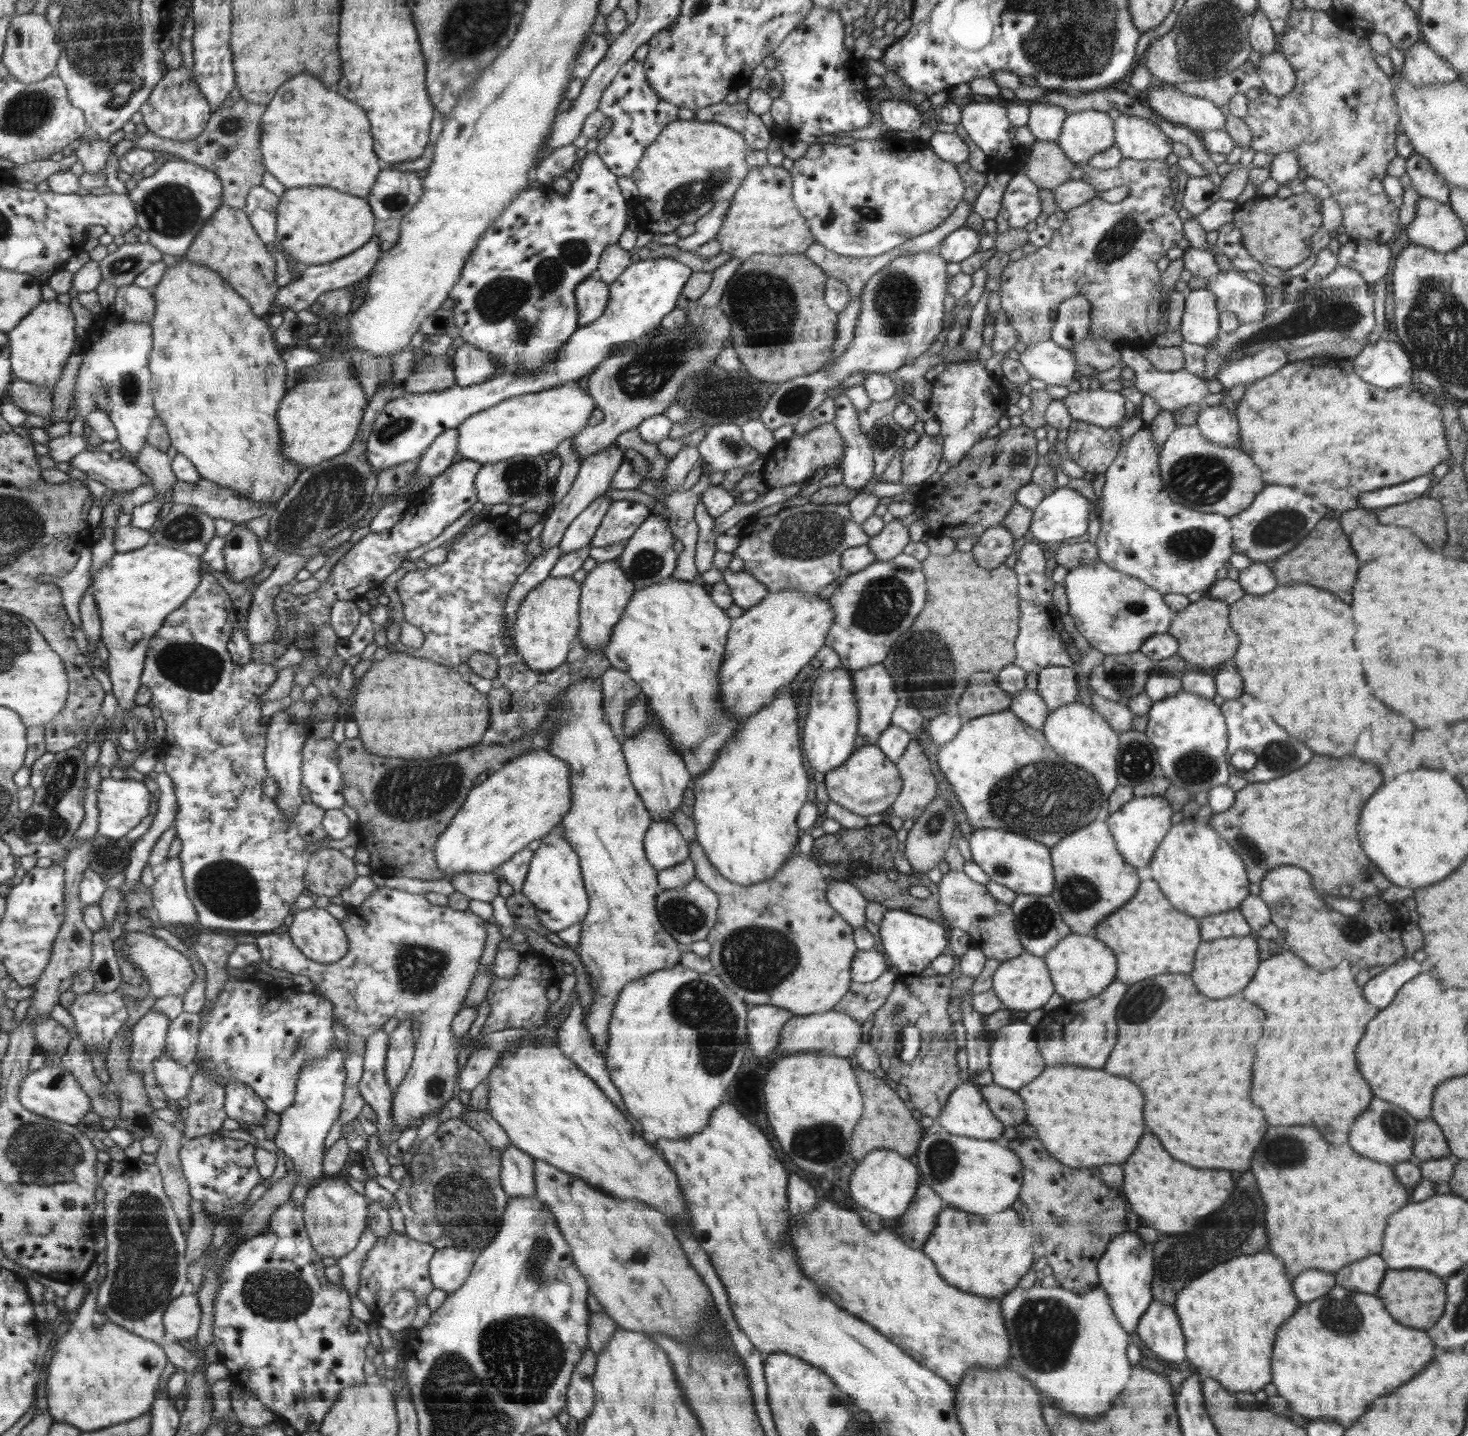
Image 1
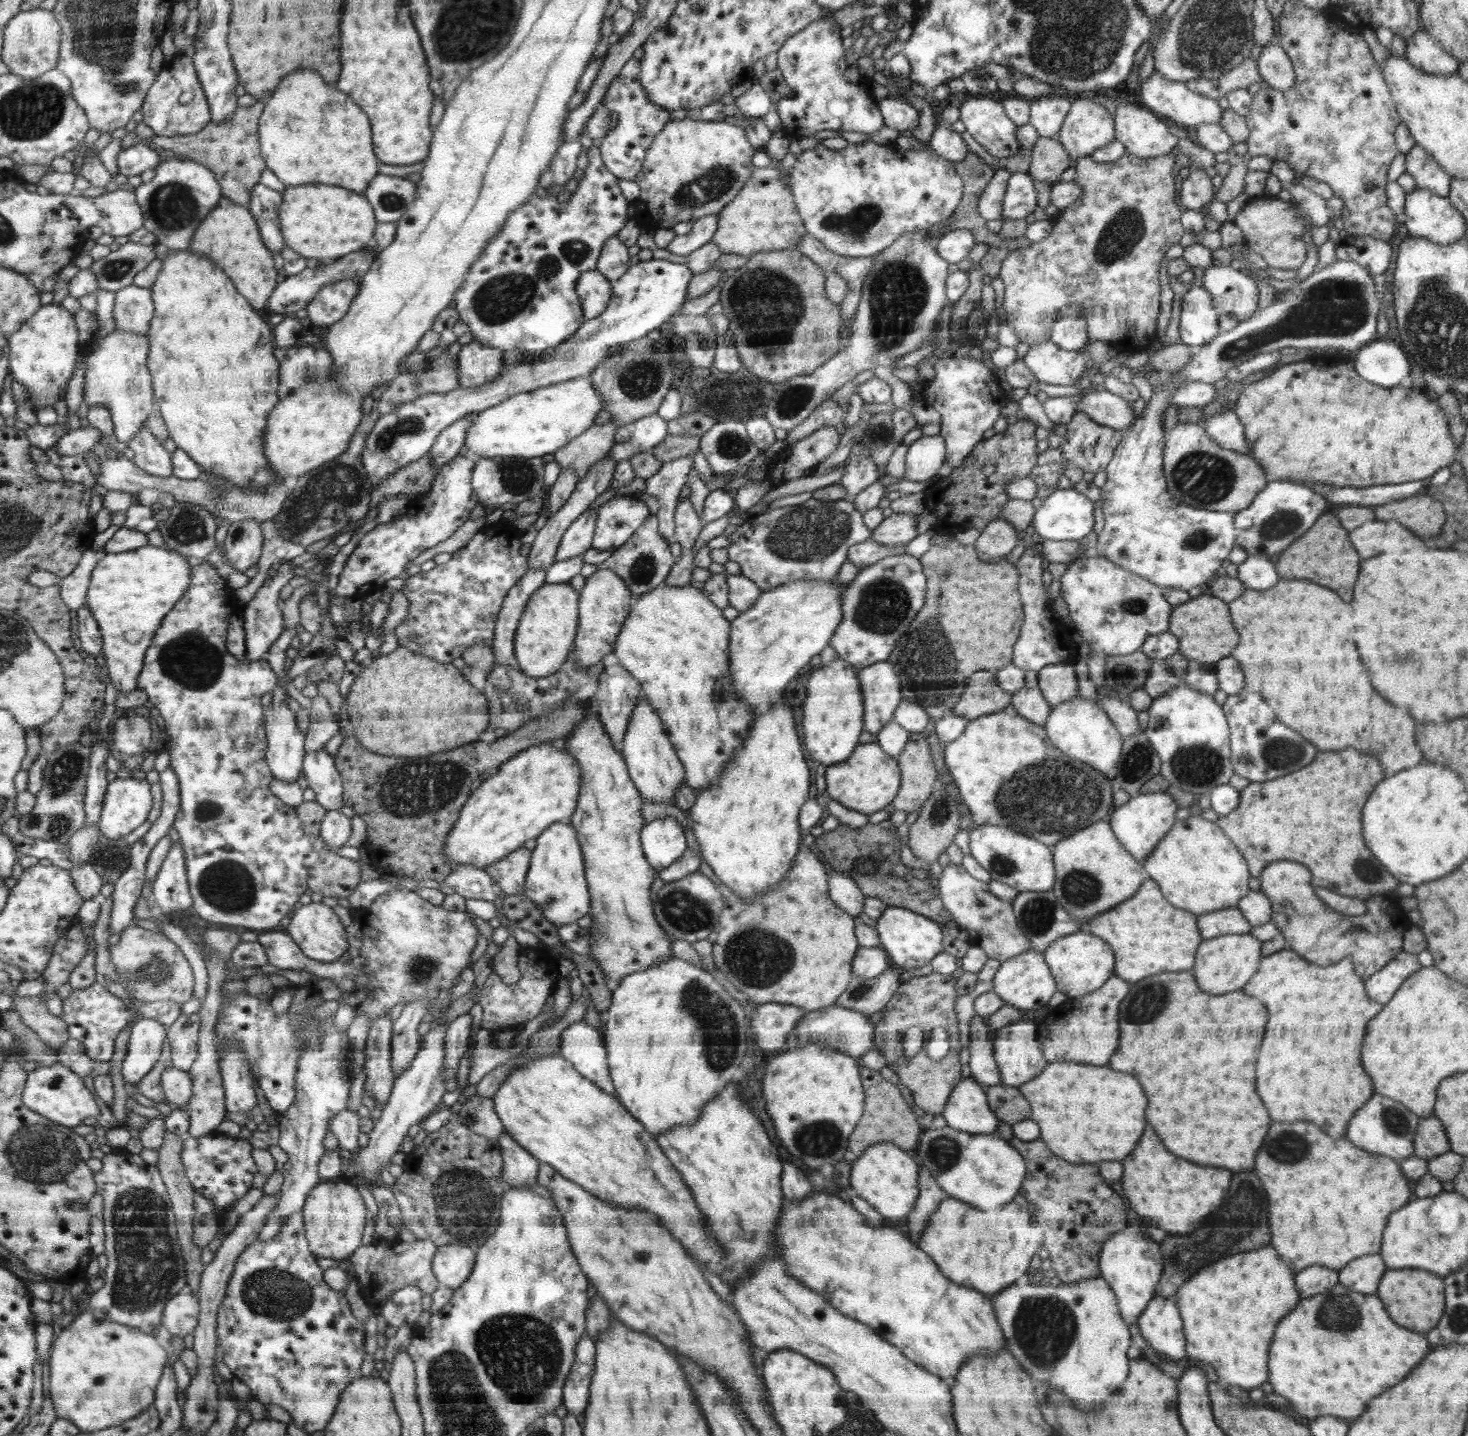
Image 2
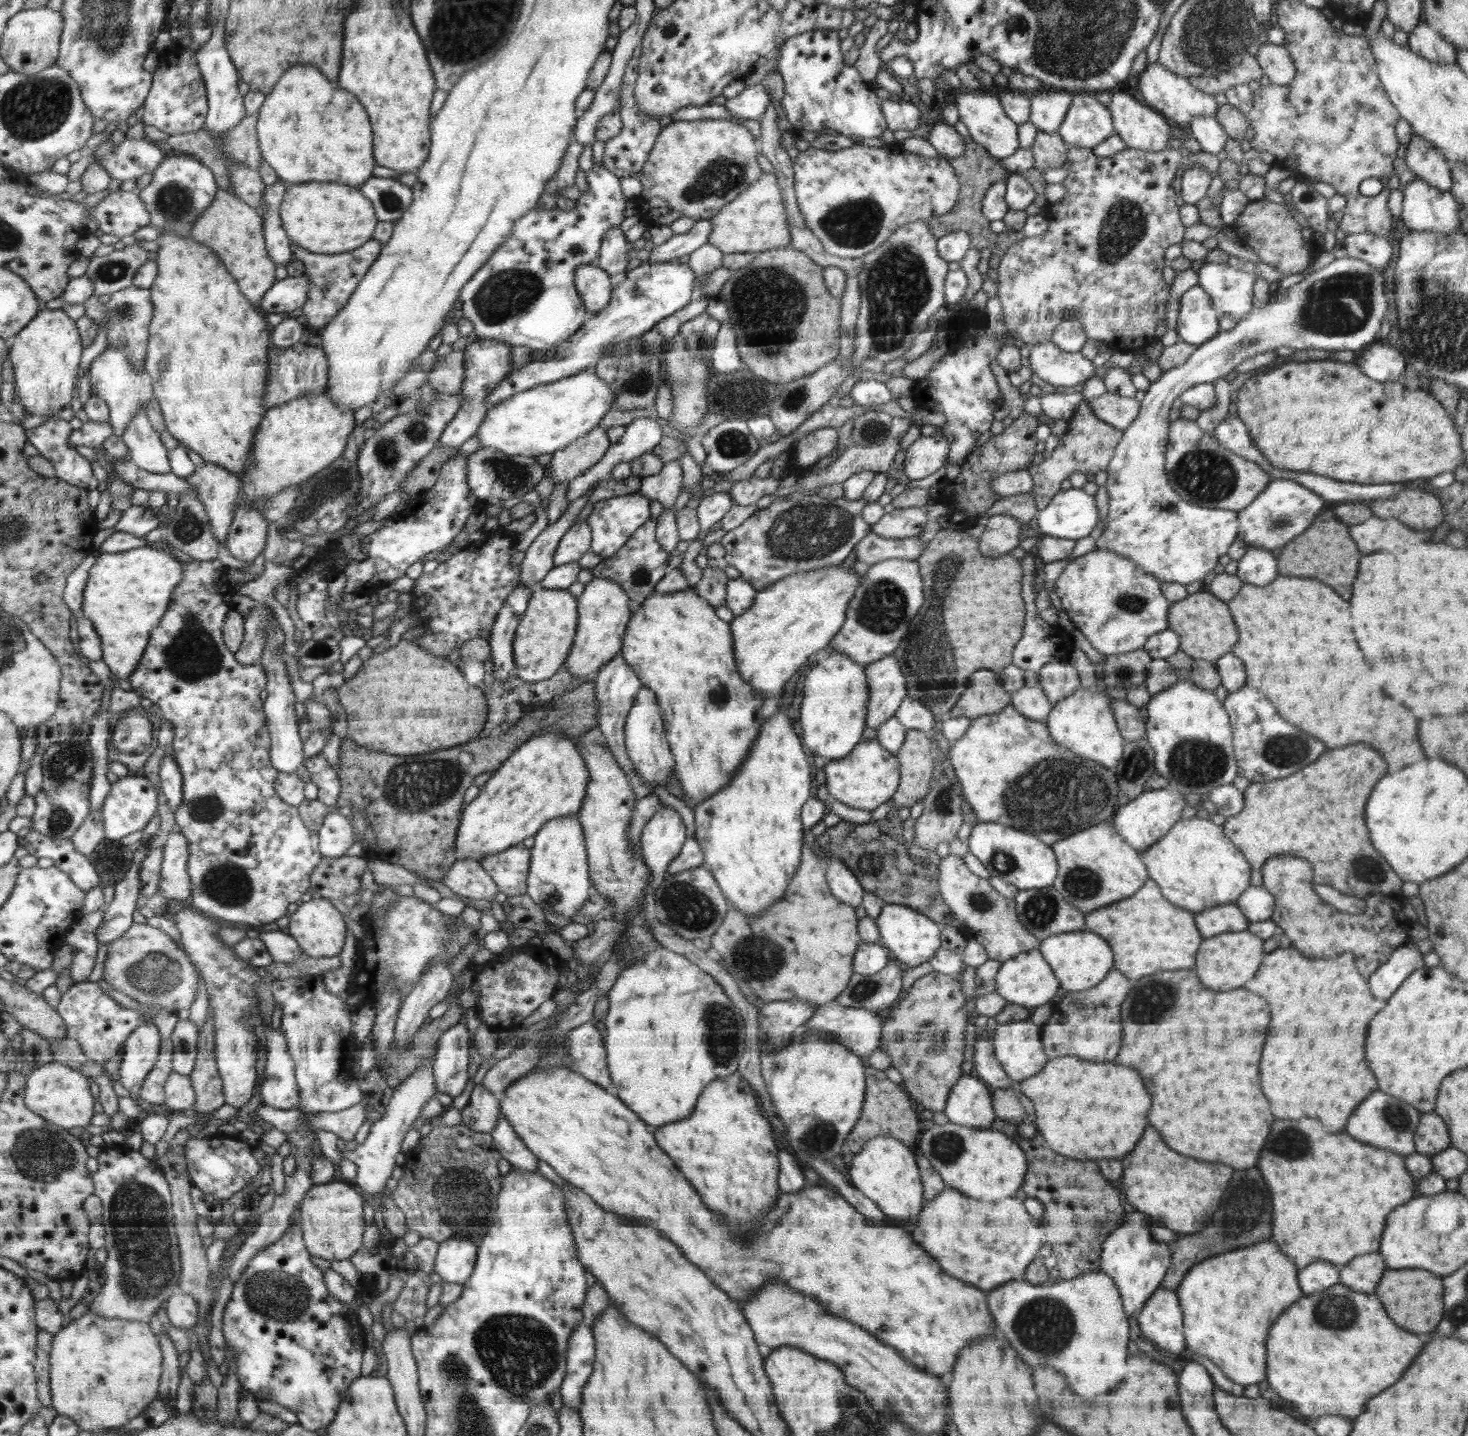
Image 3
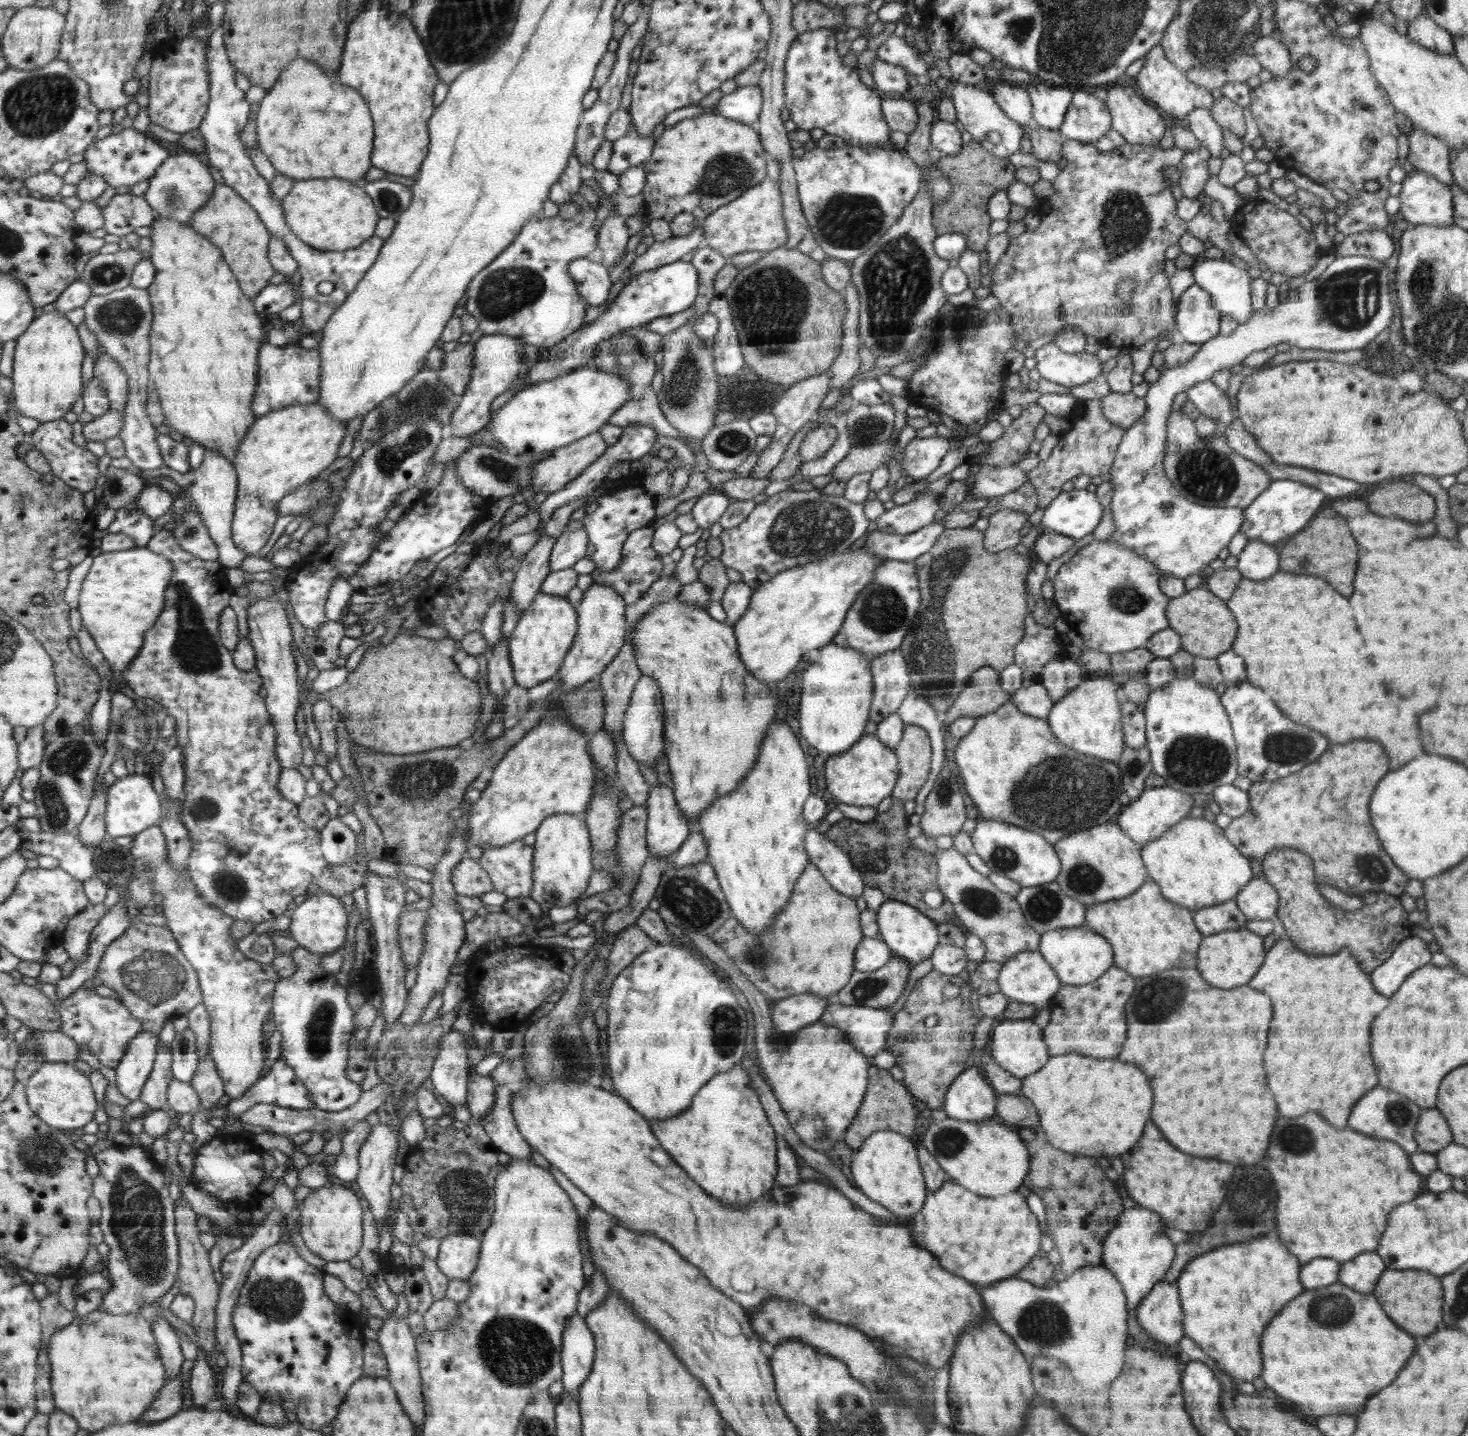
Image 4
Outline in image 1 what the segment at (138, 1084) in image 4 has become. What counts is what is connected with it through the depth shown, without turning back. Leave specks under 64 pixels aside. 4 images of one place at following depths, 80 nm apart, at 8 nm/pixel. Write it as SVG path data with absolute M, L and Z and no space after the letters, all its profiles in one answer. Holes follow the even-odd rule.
M150 1009L132 1027L129 1067L136 1074L148 1072L153 1060L166 1053L169 1024L166 1014Z

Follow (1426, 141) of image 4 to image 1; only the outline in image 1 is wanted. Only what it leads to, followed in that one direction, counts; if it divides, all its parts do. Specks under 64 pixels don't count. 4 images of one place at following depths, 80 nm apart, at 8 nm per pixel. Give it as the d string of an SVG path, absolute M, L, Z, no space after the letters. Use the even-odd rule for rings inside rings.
M1418 153L1412 154L1406 161L1406 173L1412 182L1412 188L1419 196L1425 196L1447 204L1451 186L1432 163Z

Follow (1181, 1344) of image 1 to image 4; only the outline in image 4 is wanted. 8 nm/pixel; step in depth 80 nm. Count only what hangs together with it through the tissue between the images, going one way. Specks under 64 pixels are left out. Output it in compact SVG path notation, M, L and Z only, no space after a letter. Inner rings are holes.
M1157 1282L1136 1310L1140 1326L1153 1340L1176 1346L1185 1336L1179 1290L1174 1282Z

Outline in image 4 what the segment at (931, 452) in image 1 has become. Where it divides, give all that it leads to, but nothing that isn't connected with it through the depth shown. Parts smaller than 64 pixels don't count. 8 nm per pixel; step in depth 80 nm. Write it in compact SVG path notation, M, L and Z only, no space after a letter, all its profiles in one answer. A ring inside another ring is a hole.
M943 436L929 438L915 437L904 449L901 462L903 472L910 481L925 479L932 470L936 470L950 450L948 440Z

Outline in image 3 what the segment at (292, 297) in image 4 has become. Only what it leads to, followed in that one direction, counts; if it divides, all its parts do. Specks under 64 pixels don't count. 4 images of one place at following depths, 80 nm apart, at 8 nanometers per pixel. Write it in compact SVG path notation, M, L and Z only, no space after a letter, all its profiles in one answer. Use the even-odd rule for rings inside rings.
M305 274L280 280L263 297L259 308L269 314L289 315L309 299L309 277Z

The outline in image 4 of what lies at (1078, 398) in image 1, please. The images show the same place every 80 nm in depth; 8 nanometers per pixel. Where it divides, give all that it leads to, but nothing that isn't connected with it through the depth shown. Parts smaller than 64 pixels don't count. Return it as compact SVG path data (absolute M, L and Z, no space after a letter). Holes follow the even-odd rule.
M1110 393L1102 399L1102 414L1114 424L1127 429L1130 428L1138 419L1143 417L1146 412L1146 401L1144 398L1137 398L1134 393L1128 394Z

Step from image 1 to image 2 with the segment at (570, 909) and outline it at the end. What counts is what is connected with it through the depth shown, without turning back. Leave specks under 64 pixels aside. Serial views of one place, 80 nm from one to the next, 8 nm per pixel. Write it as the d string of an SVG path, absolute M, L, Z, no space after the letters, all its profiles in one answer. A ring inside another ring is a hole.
M568 820L555 822L544 833L536 837L537 845L531 851L529 873L525 881L525 895L535 902L542 916L558 928L570 923L576 923L579 918L589 914L592 908L592 898L587 889L583 854L576 836L576 829Z

